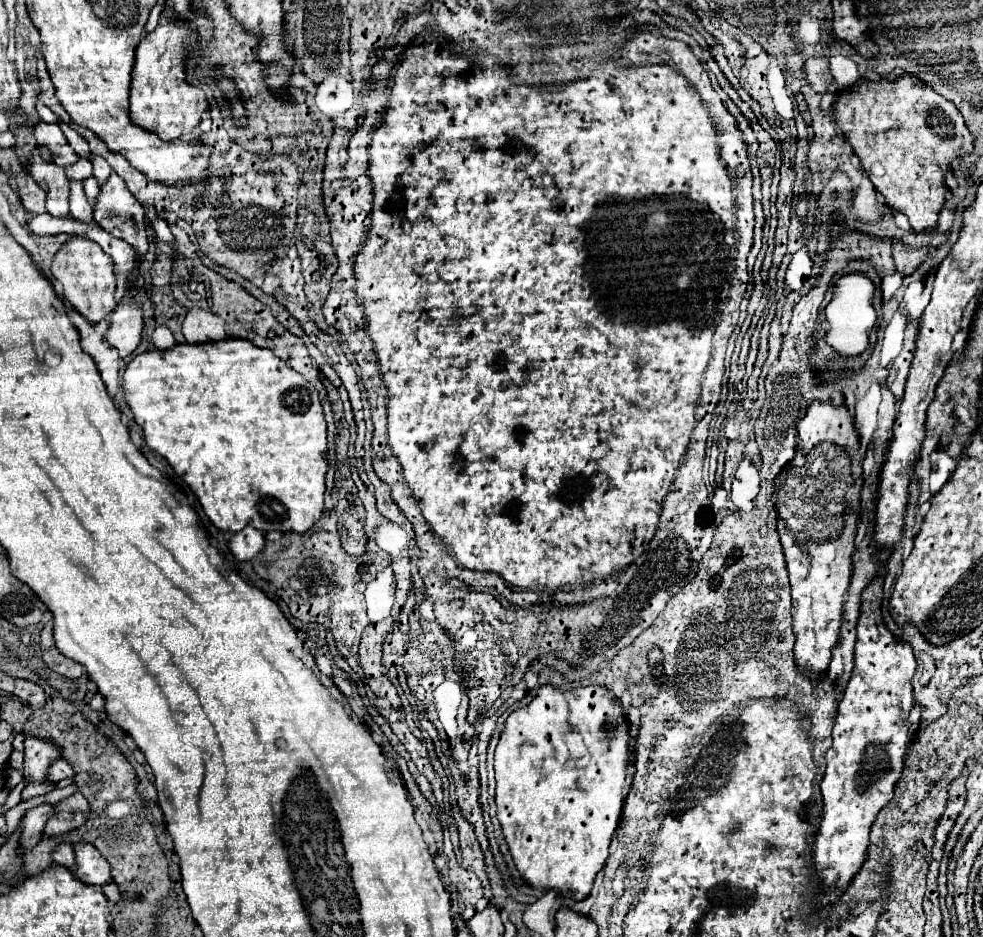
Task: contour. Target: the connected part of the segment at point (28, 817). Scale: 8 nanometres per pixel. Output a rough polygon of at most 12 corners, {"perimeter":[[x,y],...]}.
{"perimeter":[[51,804],[27,810],[21,830],[21,850],[31,850],[53,814]]}

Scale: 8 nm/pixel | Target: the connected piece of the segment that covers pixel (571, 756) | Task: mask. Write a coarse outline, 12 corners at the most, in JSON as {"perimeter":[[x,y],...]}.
{"perimeter":[[541,686],[495,748],[529,886],[589,896],[629,782],[603,686]]}

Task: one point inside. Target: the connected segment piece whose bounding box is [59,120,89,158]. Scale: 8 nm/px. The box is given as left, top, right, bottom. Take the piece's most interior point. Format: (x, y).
(76, 142)

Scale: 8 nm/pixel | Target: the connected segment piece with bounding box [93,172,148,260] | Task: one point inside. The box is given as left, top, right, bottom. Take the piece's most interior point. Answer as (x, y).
(115, 210)

